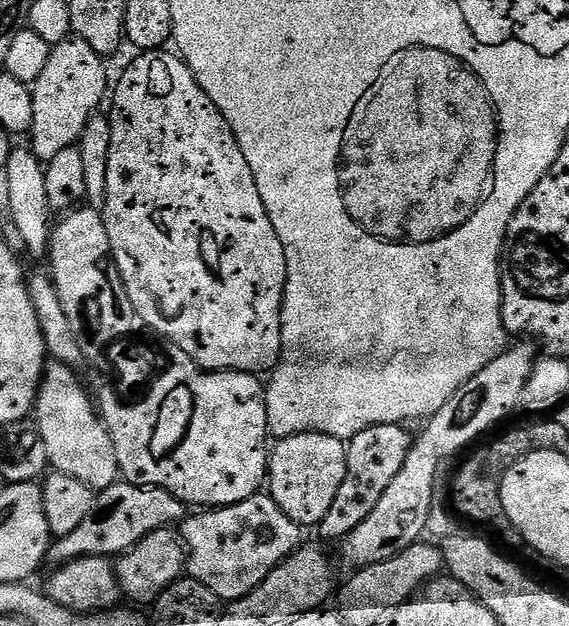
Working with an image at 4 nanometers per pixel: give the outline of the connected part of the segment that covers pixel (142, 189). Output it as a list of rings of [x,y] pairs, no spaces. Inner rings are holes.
[[[165,49],[147,50],[137,55],[138,59],[127,68],[122,74],[122,79],[118,82],[118,87],[113,87],[112,98],[114,94],[114,107],[108,110],[110,119],[110,127],[112,128],[112,148],[108,152],[108,188],[106,189],[106,202],[100,208],[100,213],[104,224],[108,228],[108,240],[110,241],[110,253],[114,256],[114,262],[118,265],[118,271],[122,277],[124,288],[128,292],[128,300],[132,300],[134,305],[134,313],[139,319],[142,318],[155,330],[158,334],[163,334],[167,338],[170,346],[179,346],[196,365],[202,367],[203,370],[239,370],[245,374],[261,375],[262,370],[265,372],[273,371],[278,365],[278,360],[282,356],[282,297],[286,291],[286,257],[284,256],[284,248],[280,244],[280,236],[276,236],[276,228],[272,228],[272,220],[268,220],[268,212],[264,208],[264,200],[260,200],[260,191],[256,189],[256,176],[252,176],[252,168],[248,168],[248,160],[244,160],[244,152],[240,152],[240,144],[236,140],[236,136],[232,132],[232,128],[228,124],[228,120],[224,120],[224,116],[220,112],[220,108],[216,108],[216,104],[212,104],[212,100],[208,100],[208,96],[204,92],[204,88],[200,88],[200,84],[196,84],[196,76],[192,76],[192,72],[186,63],[182,61],[177,53],[171,52],[166,54]]]

